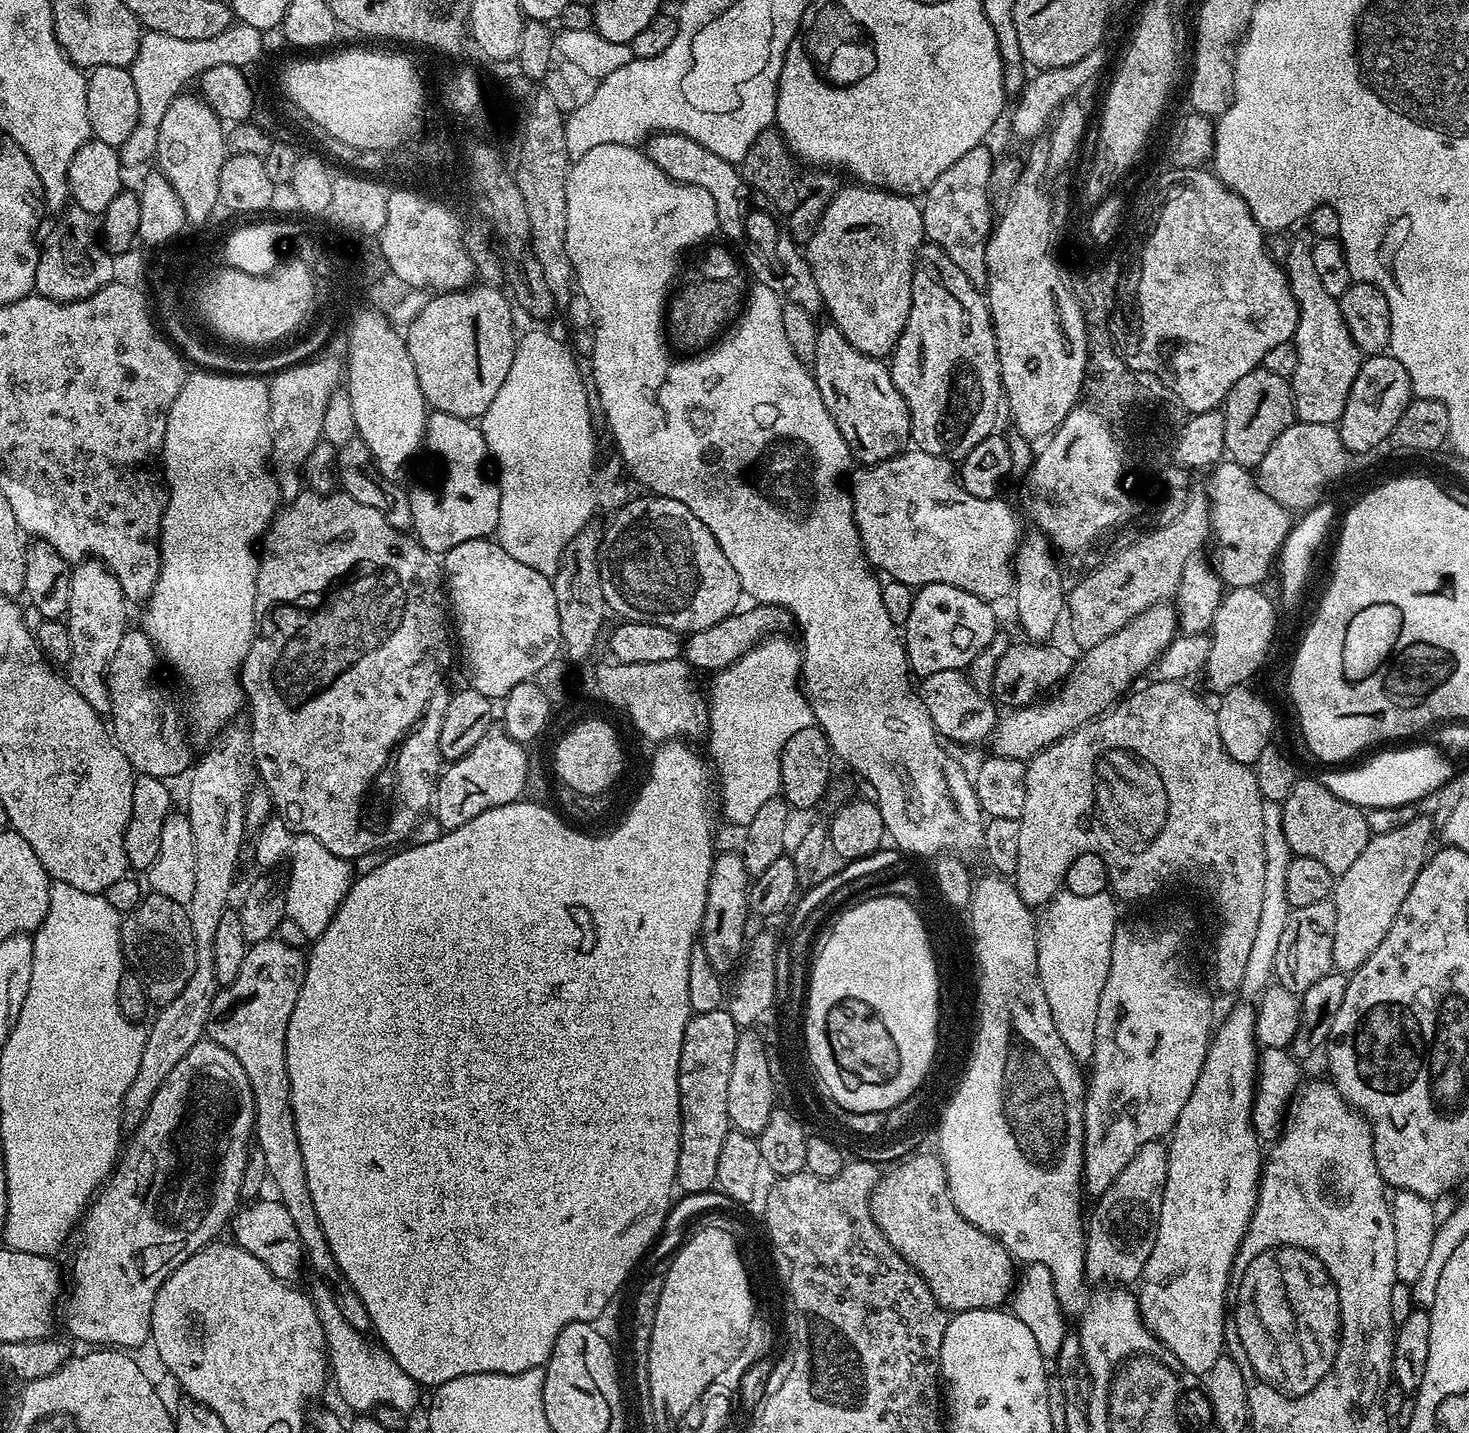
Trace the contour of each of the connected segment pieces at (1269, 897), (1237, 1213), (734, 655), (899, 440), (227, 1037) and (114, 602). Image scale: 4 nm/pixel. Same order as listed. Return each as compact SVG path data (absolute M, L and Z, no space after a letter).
M1265 803L1262 810L1262 840L1266 846L1266 887L1262 897L1262 911L1258 917L1258 931L1250 949L1246 970L1242 974L1239 995L1259 997L1265 988L1273 983L1276 975L1276 959L1278 945L1282 933L1286 930L1289 906L1286 902L1286 874L1293 858L1291 846L1286 842L1286 834L1282 826L1282 807L1279 803Z
M1255 1007L1236 1008L1224 1020L1224 1025L1215 1029L1212 1042L1208 1045L1206 1062L1202 1062L1202 1074L1198 1074L1198 1082L1194 1082L1194 1091L1182 1106L1182 1114L1178 1114L1178 1122L1170 1133L1168 1146L1168 1169L1166 1170L1166 1194L1162 1194L1162 1214L1158 1226L1158 1238L1154 1238L1154 1250L1150 1250L1150 1258L1146 1258L1144 1273L1138 1281L1138 1299L1140 1301L1140 1317L1149 1330L1159 1338L1170 1351L1182 1362L1182 1366L1196 1377L1203 1377L1218 1362L1218 1358L1225 1351L1224 1322L1226 1319L1226 1305L1228 1303L1228 1277L1232 1274L1232 1263L1240 1249L1242 1238L1248 1232L1248 1223L1256 1209L1260 1197L1260 1173L1262 1171L1262 1141L1257 1136L1252 1125L1252 1101L1256 1099L1256 1077L1258 1075L1258 1041L1256 1038L1256 1010Z
M756 604L748 607L752 608L746 609L745 612L737 610L722 622L718 622L706 630L691 633L682 644L684 663L697 673L718 673L750 651L752 647L760 644L765 637L783 633L784 627L790 624L790 617L785 608L776 608L772 604Z
M831 322L825 324L825 328L823 325L817 331L816 353L810 362L810 371L816 378L816 385L822 394L822 402L826 402L826 410L830 410L842 438L846 438L846 446L852 451L853 461L864 466L881 464L883 460L889 460L890 457L897 455L909 443L912 435L910 410L898 386L894 386L889 365L875 356L864 356L862 350L846 342L842 330L838 330L835 324Z
M281 938L263 940L249 947L246 958L242 962L242 970L238 970L238 978L234 982L221 987L216 993L213 1005L210 1006L207 1024L207 1039L218 1046L230 1050L238 1062L242 1062L242 1070L246 1070L246 1078L250 1078L250 1090L256 1102L256 1126L254 1129L255 1147L261 1148L266 1158L266 1170L271 1187L276 1187L275 1195L290 1210L290 1218L298 1229L298 1238L304 1247L304 1256L309 1267L316 1271L319 1283L325 1284L334 1297L338 1310L354 1326L354 1330L365 1334L372 1332L370 1314L366 1314L366 1306L362 1306L362 1298L350 1286L346 1274L334 1262L334 1254L330 1252L330 1242L326 1242L326 1234L322 1234L322 1222L318 1222L318 1214L314 1214L314 1202L310 1202L310 1186L306 1186L306 1168L302 1166L302 1150L298 1146L298 1130L294 1126L294 1114L290 1102L290 1078L286 1070L286 1026L290 1026L290 1014L294 1014L294 1002L298 1002L298 990L304 985L304 975L308 965L305 953L299 952L292 944Z
M95 558L81 560L71 569L70 606L66 623L70 634L70 662L66 666L68 680L101 714L112 711L108 689L108 664L114 658L114 650L122 643L124 633L130 627L128 621L128 595L122 590L118 578L104 563Z

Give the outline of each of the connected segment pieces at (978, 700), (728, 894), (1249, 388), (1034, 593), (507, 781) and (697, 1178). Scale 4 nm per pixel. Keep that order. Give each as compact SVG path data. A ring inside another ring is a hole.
M938 670L938 674L925 676L919 681L918 691L926 706L926 714L930 714L930 722L945 741L980 744L984 740L985 743L996 728L997 705L974 687L961 670Z
M739 851L724 852L715 857L712 861L712 873L710 874L710 886L706 890L706 910L702 914L702 926L698 937L698 948L706 954L710 961L710 966L721 974L731 973L733 969L741 963L746 949L746 934L744 931L748 928L748 916L750 909L748 906L748 890L750 887L750 877L743 864L743 858Z
M1263 366L1250 370L1250 374L1242 374L1242 378L1234 382L1222 411L1227 459L1249 470L1255 469L1274 440L1294 423L1291 383L1278 374L1270 374Z
M1039 530L1025 531L1020 545L1016 548L1014 561L1014 597L1016 596L1016 616L1020 619L1020 628L1024 631L1023 639L1028 642L1048 642L1053 639L1052 631L1056 623L1062 620L1066 612L1066 584L1060 577L1060 568L1056 565L1054 549L1047 536Z
M492 726L486 734L482 734L482 738L478 738L478 746L474 746L474 750L460 760L451 761L436 782L434 819L441 829L462 826L470 822L470 818L478 818L478 814L487 807L516 796L521 784L530 780L528 756L524 752L527 752L525 745L507 736L503 727Z
M723 1007L713 1012L697 1012L688 1021L682 1038L682 1058L678 1062L680 1153L676 1188L681 1193L707 1192L716 1183L718 1154L730 1131L726 1090L730 1090L730 1070L734 1066L737 1035L735 1020Z

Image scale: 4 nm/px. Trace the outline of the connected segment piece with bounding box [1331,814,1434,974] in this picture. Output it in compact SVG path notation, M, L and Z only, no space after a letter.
M1417 814L1406 826L1390 830L1390 834L1378 834L1369 839L1366 850L1358 854L1358 859L1335 881L1331 902L1336 908L1334 918L1334 958L1333 969L1337 973L1351 974L1359 970L1362 962L1378 950L1382 938L1386 938L1414 878L1424 868L1424 861L1430 855L1428 843L1432 840L1434 820L1431 815Z

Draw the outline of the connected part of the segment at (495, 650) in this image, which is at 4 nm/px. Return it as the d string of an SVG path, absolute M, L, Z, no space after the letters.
M495 539L462 542L462 546L454 546L454 550L443 553L442 576L446 581L450 612L454 617L458 652L464 655L468 676L472 679L469 680L471 687L490 698L503 698L510 694L510 690L514 690L514 686L535 678L546 662L561 655L557 599L554 598L551 579L538 574L538 570L531 566L518 562L518 558L510 558L510 554L506 554L506 550L502 550Z

